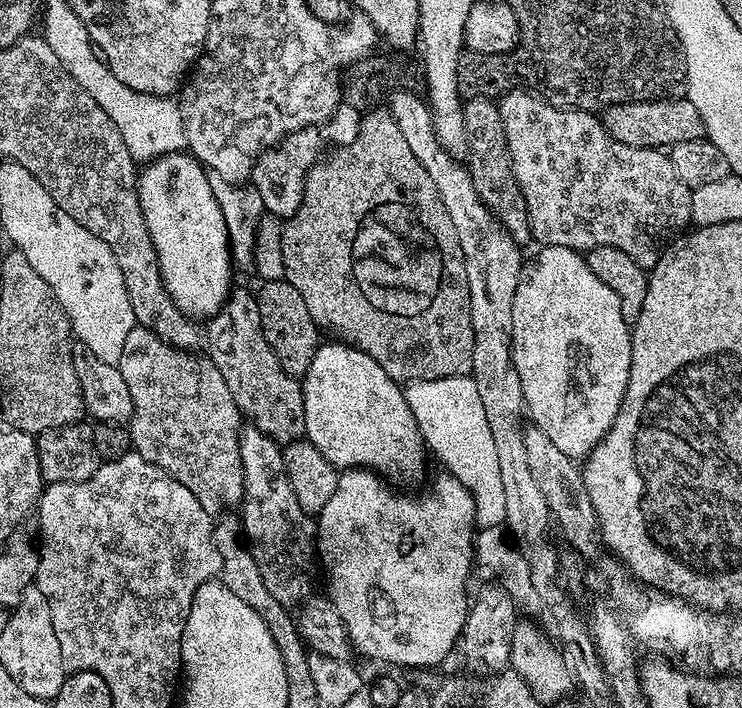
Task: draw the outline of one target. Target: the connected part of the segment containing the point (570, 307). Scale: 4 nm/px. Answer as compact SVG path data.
M543 245L533 260L523 261L520 277L518 278L518 290L514 290L514 315L512 331L512 361L518 370L518 378L522 378L522 394L524 395L524 407L527 415L532 415L531 423L542 430L542 434L550 437L550 442L562 450L562 454L573 458L586 458L598 446L598 442L610 430L618 410L622 406L622 398L626 394L626 386L630 378L630 366L632 365L632 329L622 318L622 306L618 302L618 294L590 270L587 259L575 248L566 246Z

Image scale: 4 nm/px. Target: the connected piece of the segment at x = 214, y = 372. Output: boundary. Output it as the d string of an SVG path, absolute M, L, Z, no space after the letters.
M137 326L130 330L130 338L126 338L124 353L118 365L122 379L130 390L132 403L132 418L127 430L132 435L133 449L146 458L146 462L157 464L166 470L166 474L182 482L182 486L186 486L186 490L190 490L190 494L202 502L205 510L220 514L235 509L244 498L244 471L240 457L242 413L218 366L214 366L207 355L192 355L196 354L173 348L165 340L159 340L150 328Z

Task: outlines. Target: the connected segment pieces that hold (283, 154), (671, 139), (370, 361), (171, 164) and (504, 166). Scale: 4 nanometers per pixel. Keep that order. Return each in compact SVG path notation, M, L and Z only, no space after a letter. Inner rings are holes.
M316 126L311 128L302 128L297 132L292 132L290 135L285 136L276 147L268 148L256 160L256 164L252 168L250 184L251 187L258 190L258 194L264 203L264 211L269 217L272 215L287 218L294 215L298 210L298 206L302 200L302 194L304 193L304 180L307 178L308 171L311 170L313 164L315 164L317 160L321 159L322 156L320 147L323 146L324 140L320 137L320 132L321 129Z
M686 98L672 99L632 100L628 104L609 104L602 112L604 128L614 138L618 138L618 142L626 142L626 146L635 148L668 150L678 142L701 139L704 136L704 123L698 110L694 110L694 106Z
M347 342L332 343L336 344L321 343L310 362L310 366L306 370L306 374L302 377L302 387L304 390L304 436L337 470L366 468L369 472L377 473L392 482L397 482L396 480L418 479L424 472L424 459L429 459L430 453L418 428L418 422L414 420L414 414L410 412L410 406L406 404L403 387L397 381L392 380L390 374L386 374L386 370L382 370L382 366L378 366L378 362L374 362L374 358L370 358L362 350L352 347Z
M187 151L171 152L159 156L157 160L147 161L139 169L136 193L142 206L142 218L146 218L146 230L150 230L150 242L154 242L154 250L158 254L162 282L174 306L178 306L178 310L182 310L182 314L193 321L207 321L216 315L227 300L230 285L233 283L232 272L234 273L226 218L222 218L222 206L218 206L218 198L214 198L214 190L208 181L208 172L204 165Z
M469 96L464 100L464 125L468 154L466 167L472 176L474 190L478 190L480 201L494 214L494 218L518 242L530 236L526 198L514 178L514 170L508 153L506 134L500 117L500 105L487 96Z

